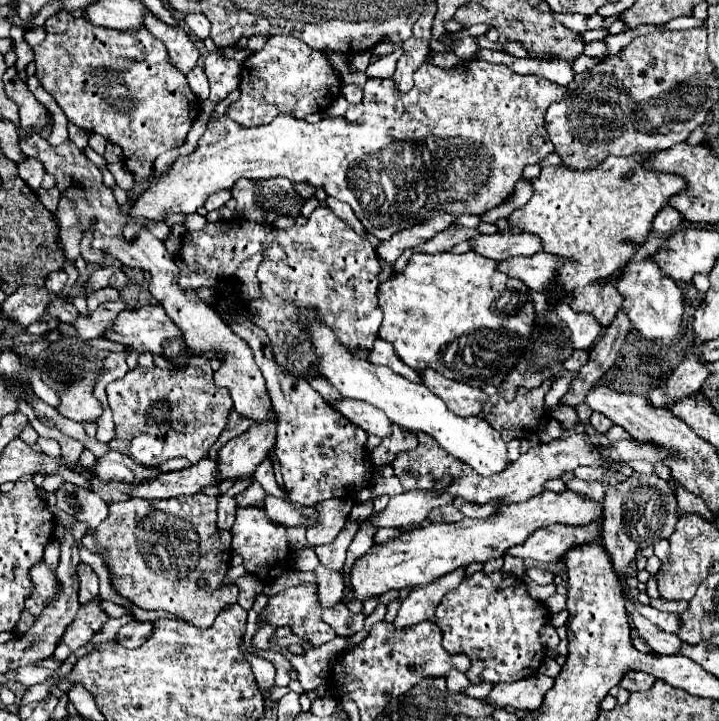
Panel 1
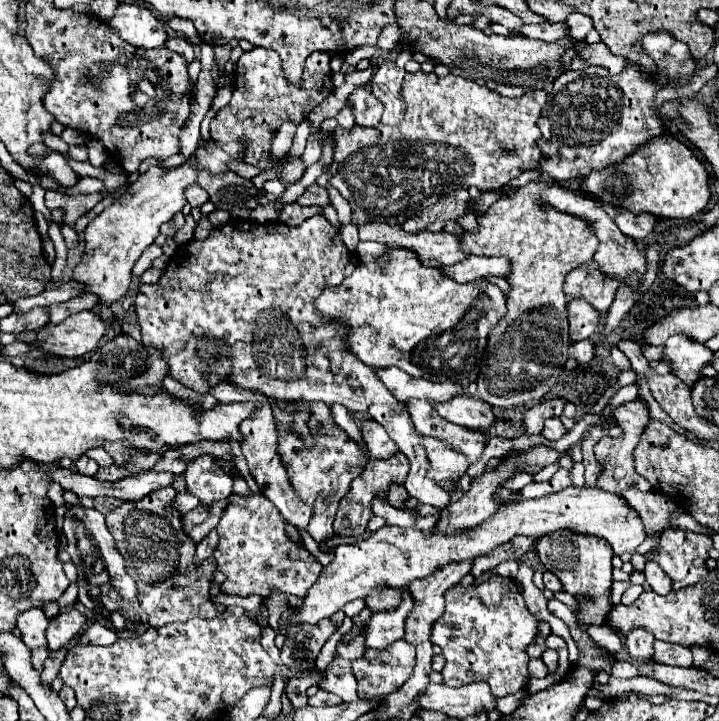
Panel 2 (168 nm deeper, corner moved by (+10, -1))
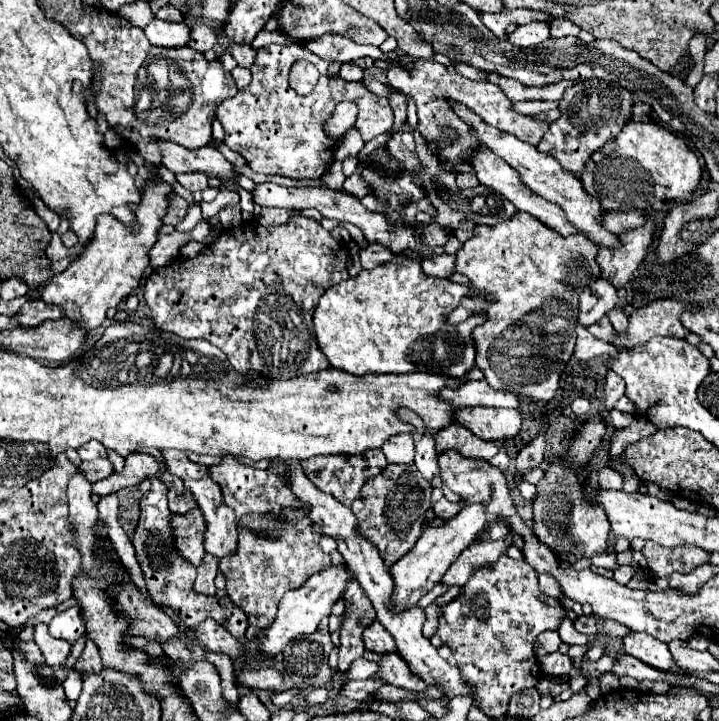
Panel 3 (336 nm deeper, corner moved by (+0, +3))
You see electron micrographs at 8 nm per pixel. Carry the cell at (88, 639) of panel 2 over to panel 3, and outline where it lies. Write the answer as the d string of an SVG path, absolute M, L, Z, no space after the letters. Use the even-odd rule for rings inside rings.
M87 640L87 646L85 646L83 654L81 654L81 662L75 664L75 670L79 674L99 674L99 670L103 670L101 658L99 658L99 650L91 642L93 640Z

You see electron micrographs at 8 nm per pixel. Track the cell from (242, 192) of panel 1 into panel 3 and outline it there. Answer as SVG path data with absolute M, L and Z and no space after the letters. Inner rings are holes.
M157 142L157 146L161 148L163 166L173 174L197 170L221 180L237 180L237 174L231 172L231 162L213 146L203 146L199 150L183 150L183 146L175 146L173 142Z

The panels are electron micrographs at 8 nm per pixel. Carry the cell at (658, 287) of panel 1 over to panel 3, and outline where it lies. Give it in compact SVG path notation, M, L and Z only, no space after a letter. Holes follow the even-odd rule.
M451 102L451 108L455 110L455 114L459 114L459 118L463 118L463 122L467 122L469 126L473 126L477 138L479 138L487 148L491 148L499 158L503 158L511 168L515 168L515 170L519 172L521 182L523 182L531 192L539 194L541 198L545 198L545 200L549 200L549 202L559 204L559 206L565 210L567 220L569 220L575 228L587 232L587 236L589 236L597 246L611 246L611 248L617 248L617 246L619 246L617 234L611 234L611 232L607 232L607 230L601 226L601 216L605 214L603 208L599 206L599 202L597 202L595 198L591 198L591 196L583 190L583 184L579 182L577 176L573 176L571 172L563 170L555 158L551 158L549 154L539 152L535 146L531 146L531 144L527 144L527 142L523 142L523 140L519 140L519 138L507 134L507 132L501 132L501 130L497 130L495 126L485 124L485 122L483 122L479 116L475 116L467 106L463 106L463 104L459 104L459 102Z

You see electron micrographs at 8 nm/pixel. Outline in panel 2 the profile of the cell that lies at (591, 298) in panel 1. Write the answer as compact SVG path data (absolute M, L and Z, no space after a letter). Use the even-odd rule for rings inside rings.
M597 262L583 264L581 268L573 270L563 284L563 292L567 298L585 298L599 314L605 314L615 298L619 288L617 278L605 278L599 272Z

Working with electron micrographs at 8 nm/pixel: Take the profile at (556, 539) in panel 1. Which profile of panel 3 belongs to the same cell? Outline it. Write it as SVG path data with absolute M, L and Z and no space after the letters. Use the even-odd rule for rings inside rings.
M509 538L489 540L489 542L471 542L471 546L449 566L447 574L439 580L439 584L447 588L463 586L463 582L467 582L477 568L497 562L497 558L505 554L505 548L509 544L511 544Z

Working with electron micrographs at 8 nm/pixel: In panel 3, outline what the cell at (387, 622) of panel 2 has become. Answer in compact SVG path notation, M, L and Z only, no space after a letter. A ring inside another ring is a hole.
M377 620L363 630L361 638L363 638L365 648L371 652L383 654L387 650L395 650L395 640L391 638L391 634L387 634L387 630L383 630L383 626Z

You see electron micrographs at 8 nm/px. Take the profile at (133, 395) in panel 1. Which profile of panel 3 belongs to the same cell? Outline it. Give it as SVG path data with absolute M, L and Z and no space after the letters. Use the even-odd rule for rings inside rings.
M97 458L97 460L91 460L91 462L81 462L77 468L85 474L85 478L89 482L97 482L97 480L103 480L109 474L113 474L111 462L107 458Z

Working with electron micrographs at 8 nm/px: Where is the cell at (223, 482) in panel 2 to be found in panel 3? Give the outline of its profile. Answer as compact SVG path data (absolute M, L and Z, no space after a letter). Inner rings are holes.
M159 450L161 460L165 462L165 468L179 476L183 480L183 484L187 486L187 490L193 492L197 506L201 508L205 520L207 520L207 530L205 530L205 552L215 556L215 558L225 558L235 554L237 550L237 524L235 524L235 514L231 508L227 508L223 504L223 494L217 482L213 482L213 478L207 474L207 466L199 466L195 462L191 462L181 450Z

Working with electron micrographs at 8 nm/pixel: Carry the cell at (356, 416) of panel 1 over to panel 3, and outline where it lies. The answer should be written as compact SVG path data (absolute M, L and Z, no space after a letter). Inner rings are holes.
M395 434L383 444L383 454L389 464L411 464L415 456L415 444L411 434Z

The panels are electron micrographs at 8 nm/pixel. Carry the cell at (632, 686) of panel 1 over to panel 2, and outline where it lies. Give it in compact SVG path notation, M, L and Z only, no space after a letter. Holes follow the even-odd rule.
M617 662L611 668L611 676L615 678L635 678L637 676L637 666L631 662Z

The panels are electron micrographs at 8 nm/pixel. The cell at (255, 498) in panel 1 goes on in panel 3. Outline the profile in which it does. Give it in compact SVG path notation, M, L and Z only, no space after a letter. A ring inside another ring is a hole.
M195 508L183 516L173 514L171 526L173 526L173 542L177 546L175 550L179 550L179 554L187 558L187 562L191 562L193 566L199 566L205 556L205 550L203 550L205 518L201 510Z

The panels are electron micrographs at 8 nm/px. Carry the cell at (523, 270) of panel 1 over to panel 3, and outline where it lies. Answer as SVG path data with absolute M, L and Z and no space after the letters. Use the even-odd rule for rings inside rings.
M439 254L435 258L421 260L423 274L435 278L449 278L455 272L455 256L453 254Z

